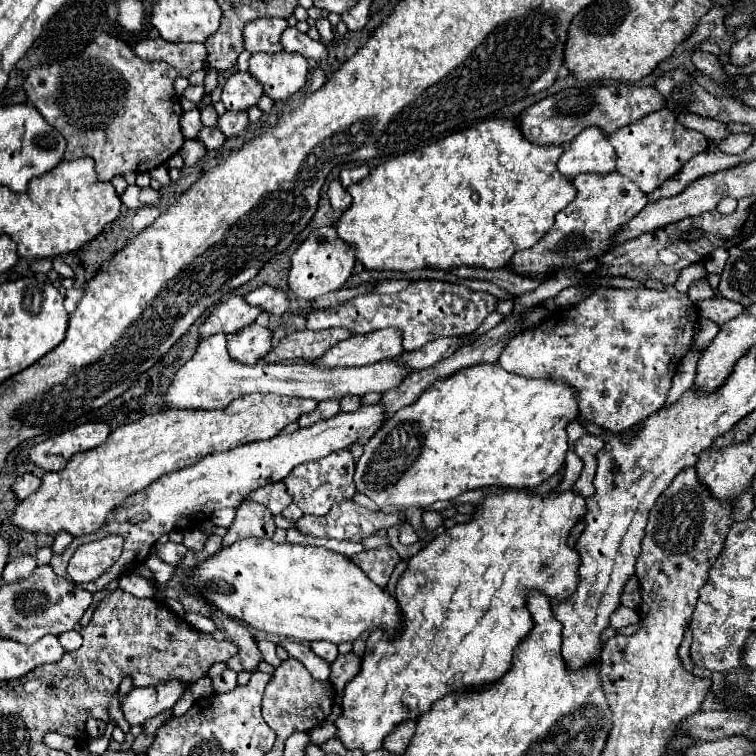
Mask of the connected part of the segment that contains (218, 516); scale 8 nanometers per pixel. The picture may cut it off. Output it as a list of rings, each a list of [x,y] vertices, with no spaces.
[[[223,508],[221,512],[213,514],[213,524],[221,526],[221,528],[229,528],[233,518],[235,518],[235,510],[233,508]]]

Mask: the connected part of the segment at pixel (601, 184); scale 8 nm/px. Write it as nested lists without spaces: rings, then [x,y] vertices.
[[[617,172],[605,176],[579,174],[571,182],[577,190],[575,200],[555,216],[553,228],[533,248],[521,250],[511,258],[513,272],[551,276],[561,268],[577,268],[581,262],[601,258],[601,254],[611,250],[617,232],[647,206],[647,196]]]

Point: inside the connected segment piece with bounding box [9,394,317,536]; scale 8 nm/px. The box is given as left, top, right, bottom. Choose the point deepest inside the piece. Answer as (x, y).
(79, 499)

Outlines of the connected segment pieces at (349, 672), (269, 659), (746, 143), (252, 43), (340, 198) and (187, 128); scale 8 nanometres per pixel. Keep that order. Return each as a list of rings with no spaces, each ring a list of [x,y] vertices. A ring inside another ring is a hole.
[[[353,652],[345,654],[345,656],[337,656],[337,660],[331,664],[329,677],[329,681],[336,693],[343,692],[345,684],[359,672],[359,666],[361,666],[361,660]]]
[[[261,640],[261,642],[259,642],[259,650],[261,650],[263,660],[265,660],[267,664],[271,664],[273,668],[277,668],[277,666],[281,664],[281,660],[279,660],[277,654],[275,654],[275,644],[273,644],[273,642],[269,642],[269,640]]]
[[[729,134],[727,138],[723,138],[719,142],[719,150],[729,152],[729,154],[739,154],[751,146],[753,142],[753,134]]]
[[[259,18],[245,26],[245,50],[251,54],[255,52],[281,52],[283,46],[279,44],[281,32],[287,28],[287,20],[283,18]]]
[[[333,180],[331,184],[329,184],[329,190],[327,190],[327,194],[329,194],[329,198],[331,198],[331,206],[337,210],[337,212],[343,212],[343,210],[347,210],[349,206],[351,206],[351,194],[341,186],[341,182],[339,180]]]
[[[191,110],[191,112],[185,112],[181,116],[181,130],[183,130],[183,136],[185,138],[195,138],[197,132],[201,130],[201,118],[199,118],[199,110]]]

